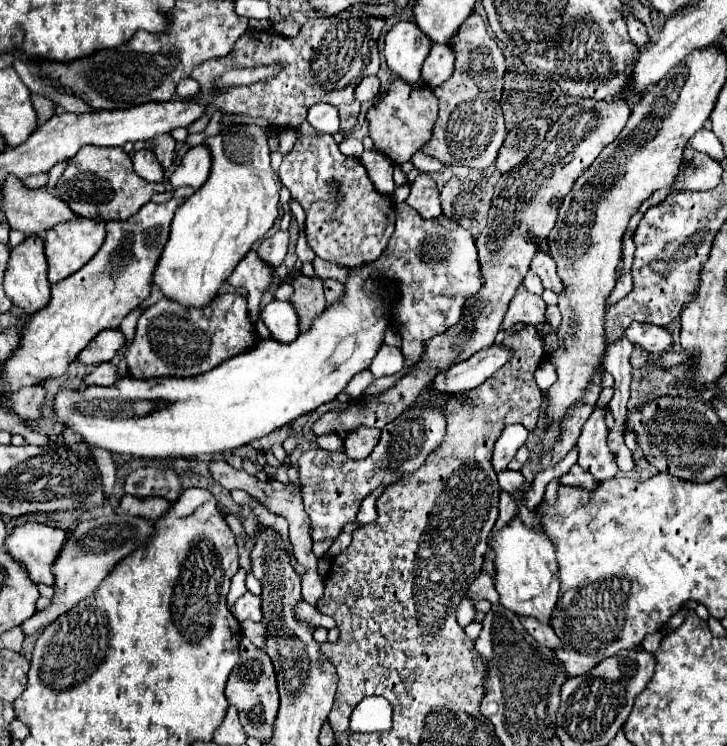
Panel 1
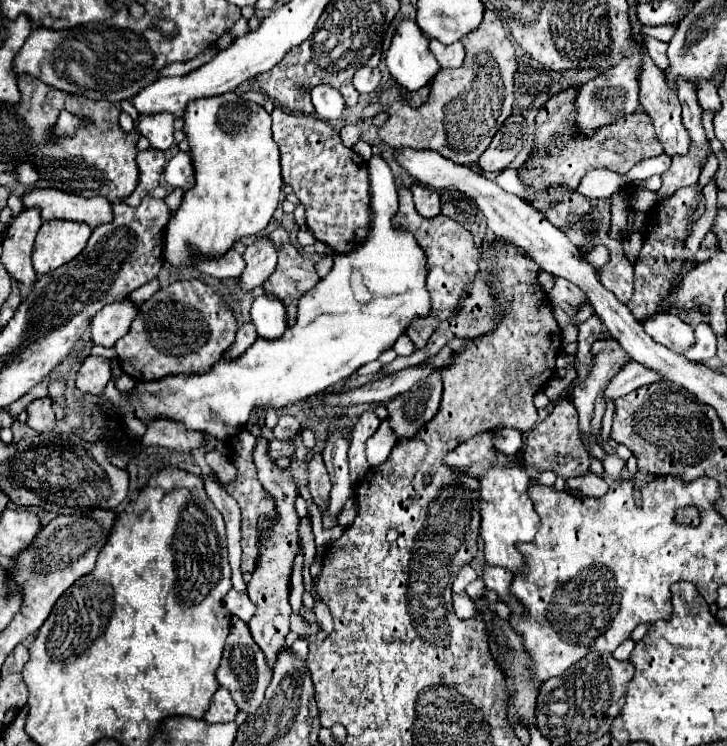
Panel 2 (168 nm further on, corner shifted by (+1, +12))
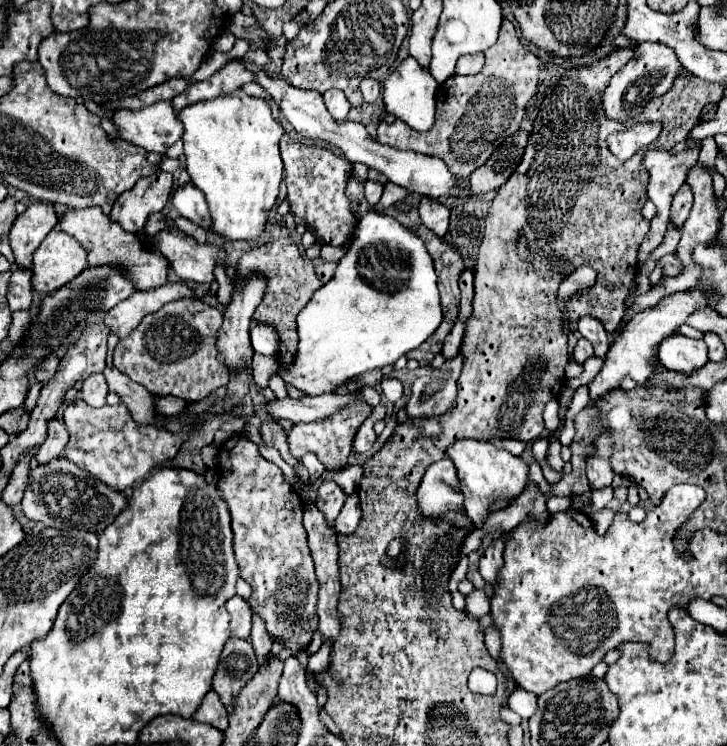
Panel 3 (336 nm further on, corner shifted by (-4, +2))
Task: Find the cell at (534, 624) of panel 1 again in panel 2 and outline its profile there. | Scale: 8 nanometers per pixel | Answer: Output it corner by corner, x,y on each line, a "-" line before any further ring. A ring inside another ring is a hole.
491,564
483,566
483,582
487,588
495,590
499,594
499,598
513,610
513,612
521,612
521,604
517,604
517,600
509,594
509,586
511,586
511,572
505,572
505,568
493,568

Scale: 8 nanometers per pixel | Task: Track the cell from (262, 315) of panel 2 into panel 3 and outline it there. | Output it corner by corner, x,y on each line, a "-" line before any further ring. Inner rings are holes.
256,324
256,326
250,330
250,340
252,340
254,352
264,354
264,356
278,356
280,338
278,338
278,332
276,332
272,326

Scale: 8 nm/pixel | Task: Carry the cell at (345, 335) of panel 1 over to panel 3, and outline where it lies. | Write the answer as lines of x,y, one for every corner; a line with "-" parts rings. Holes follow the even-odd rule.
370,208
358,222
358,234
354,234
346,256
338,262
334,278
314,292
312,300
298,314
298,350
294,362
288,368
280,368
278,376
286,386
294,386
308,396
334,392
348,380
368,372
394,364
400,356
426,342
442,322
440,294
436,288
436,272
432,258
420,238
410,234
398,220

